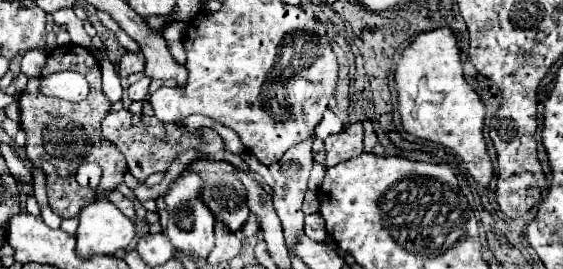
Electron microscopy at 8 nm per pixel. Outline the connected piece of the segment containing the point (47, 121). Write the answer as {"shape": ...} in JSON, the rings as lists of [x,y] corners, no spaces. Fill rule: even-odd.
{"shape":[[[68,43],[50,51],[46,65],[42,69],[42,77],[48,77],[60,71],[78,71],[88,79],[90,95],[86,101],[70,103],[70,101],[46,97],[40,91],[40,79],[30,79],[24,93],[18,99],[18,105],[20,105],[20,127],[26,133],[26,157],[34,167],[40,167],[42,171],[44,171],[44,161],[54,165],[52,175],[46,175],[48,203],[56,215],[60,215],[62,219],[72,219],[88,203],[100,199],[110,191],[116,191],[118,185],[124,183],[128,165],[124,155],[118,151],[118,147],[114,147],[114,143],[104,139],[100,131],[100,123],[110,113],[112,103],[102,93],[102,73],[100,73],[98,59],[84,47]],[[84,161],[96,161],[102,167],[102,183],[96,189],[88,189],[88,193],[74,179],[76,169]]]}

